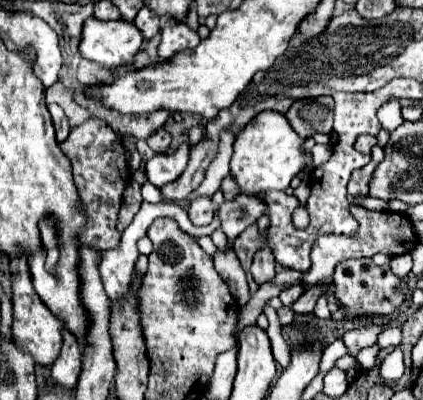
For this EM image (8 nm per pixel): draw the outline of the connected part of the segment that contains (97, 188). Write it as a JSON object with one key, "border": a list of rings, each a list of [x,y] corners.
{"border":[[[89,119],[83,125],[71,129],[69,137],[61,143],[61,151],[71,159],[73,179],[79,189],[79,197],[89,217],[85,229],[81,229],[81,243],[95,249],[117,249],[121,233],[117,231],[117,217],[123,203],[123,191],[131,181],[131,167],[127,163],[127,151],[123,147],[123,135],[115,133],[103,119]]]}

